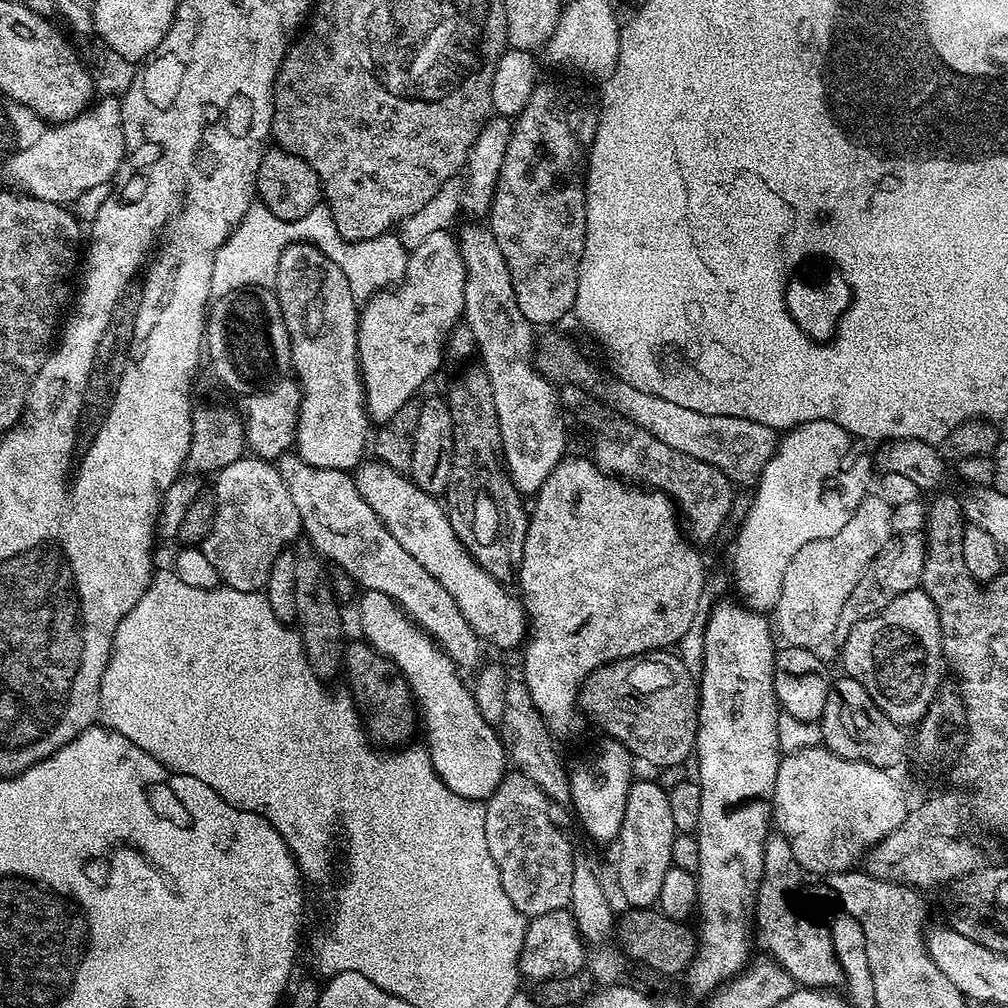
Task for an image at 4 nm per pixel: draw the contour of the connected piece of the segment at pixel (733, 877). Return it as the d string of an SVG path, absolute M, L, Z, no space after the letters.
M717 603L708 615L708 625L705 628L704 663L703 669L698 674L698 687L700 689L700 724L696 727L695 760L696 768L700 771L698 783L701 788L701 814L698 819L698 826L695 830L695 837L698 844L699 863L696 870L696 881L698 882L698 920L700 916L700 928L698 927L698 947L696 957L692 965L688 967L686 979L692 990L702 996L711 994L720 987L726 980L739 976L750 963L753 955L752 944L754 936L754 913L756 911L756 896L759 894L759 884L763 878L763 850L764 843L770 835L770 825L773 823L772 799L774 798L774 782L778 778L778 766L782 759L780 751L780 718L782 709L776 698L774 690L774 670L776 669L776 653L778 644L772 641L774 628L769 617L763 611L756 611L753 608L738 604Z

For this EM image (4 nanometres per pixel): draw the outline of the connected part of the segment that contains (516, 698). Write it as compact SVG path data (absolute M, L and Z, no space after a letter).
M509 683L506 696L506 714L502 714L502 722L498 731L507 752L507 759L514 765L515 771L530 778L538 785L547 794L553 805L567 805L572 799L572 791L570 790L572 777L569 765L567 763L564 765L564 760L560 757L559 750L556 749L557 737L552 735L543 718L538 714L538 710L523 683Z

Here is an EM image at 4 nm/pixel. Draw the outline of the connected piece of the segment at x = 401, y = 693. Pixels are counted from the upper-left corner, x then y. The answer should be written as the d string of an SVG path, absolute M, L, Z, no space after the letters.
M365 642L349 643L342 653L342 668L348 672L350 695L362 713L368 739L376 746L404 746L418 730L417 703L395 665Z

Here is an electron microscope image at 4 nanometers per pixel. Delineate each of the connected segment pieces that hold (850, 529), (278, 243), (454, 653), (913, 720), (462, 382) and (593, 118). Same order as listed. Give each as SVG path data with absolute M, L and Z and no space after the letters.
M868 494L838 534L808 542L794 554L783 579L781 598L774 609L775 627L791 647L816 650L821 647L819 644L837 635L838 618L842 606L846 606L846 598L850 598L850 590L858 586L858 578L862 578L868 563L894 535L892 510L893 506L880 494Z
M254 202L242 218L242 222L226 238L226 242L218 250L214 278L212 279L213 297L219 298L239 288L253 286L272 286L276 282L274 271L274 252L290 244L307 242L316 245L346 274L346 282L350 282L350 290L358 302L367 302L378 292L383 292L397 284L406 274L409 249L402 246L399 235L385 234L373 240L357 240L345 242L340 237L332 221L332 214L327 207L319 206L309 211L305 217L296 221L281 223L280 228L272 228L274 217L270 209L261 202Z
M295 454L281 456L278 467L286 490L290 490L290 498L294 498L294 506L298 506L303 535L308 535L313 544L309 545L325 561L333 560L350 579L361 584L361 589L386 594L400 605L405 615L419 625L460 670L481 667L481 638L470 622L466 622L462 610L458 610L458 602L446 594L434 574L429 574L412 555L402 550L401 543L362 498L349 473L310 466Z
M920 588L910 590L894 598L886 610L858 622L843 640L846 676L860 682L893 722L919 725L941 691L940 671L946 668L935 602Z
M466 326L453 328L446 345L446 368L454 375L448 380L446 399L450 406L450 418L454 418L454 458L452 459L452 482L450 497L452 508L447 509L450 522L454 526L454 534L464 543L471 556L480 563L493 578L501 582L515 577L520 571L524 543L528 533L529 513L522 501L522 494L512 484L512 478L506 471L502 459L502 434L498 424L498 414L494 410L494 390L490 386L490 378L480 362L480 353L476 347L474 334Z
M540 82L512 126L510 146L506 146L506 158L502 158L502 170L498 174L486 224L492 229L498 250L502 250L502 258L506 258L518 310L534 326L556 326L567 312L569 315L576 307L578 270L586 242L584 181L588 152L599 121L597 105L586 93L567 88L564 84Z

